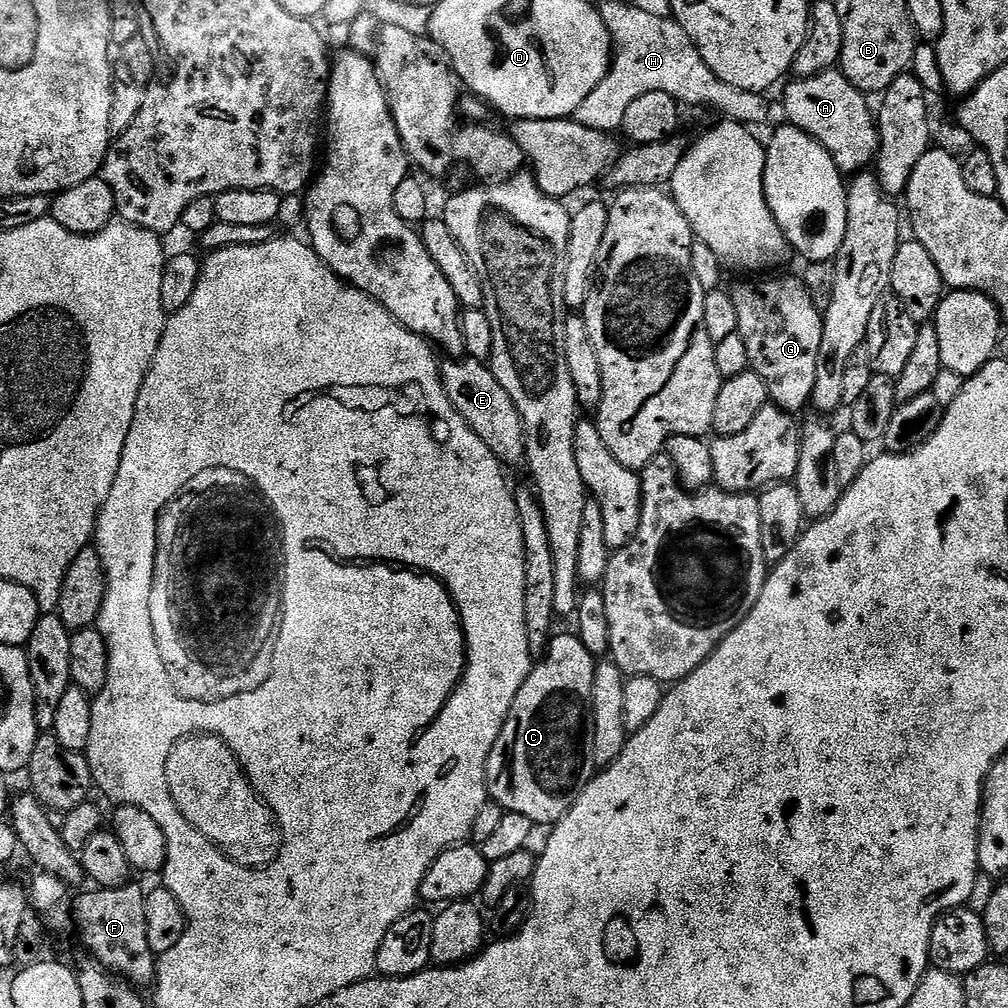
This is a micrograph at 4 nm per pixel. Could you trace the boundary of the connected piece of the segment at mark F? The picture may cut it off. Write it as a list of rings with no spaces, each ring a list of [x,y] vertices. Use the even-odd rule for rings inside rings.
[[[129,882],[120,888],[91,891],[74,900],[74,924],[76,920],[80,927],[80,940],[88,947],[87,955],[133,986],[151,985],[156,978],[158,956],[150,950],[150,942],[146,938],[145,889],[140,889],[136,882]]]

